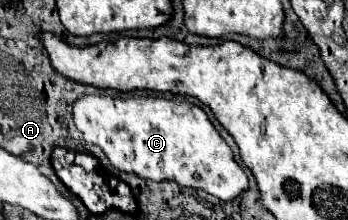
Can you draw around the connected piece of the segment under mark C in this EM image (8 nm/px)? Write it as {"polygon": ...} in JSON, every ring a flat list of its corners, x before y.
{"polygon":[[83,96,73,104,73,120,85,140,97,144,117,170,153,182,175,180,183,188,205,190,223,202,249,188,249,180,235,162,231,148,195,104,155,96]]}

